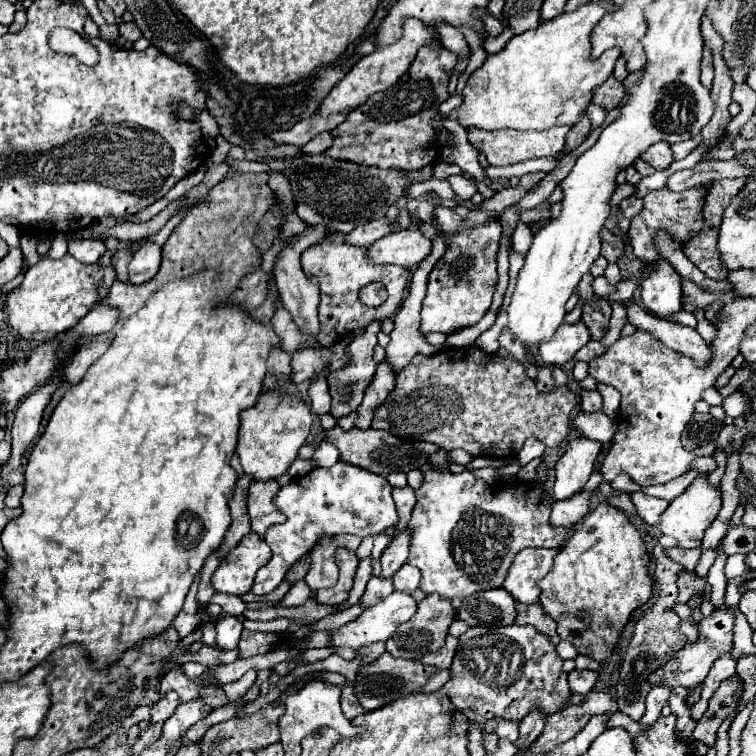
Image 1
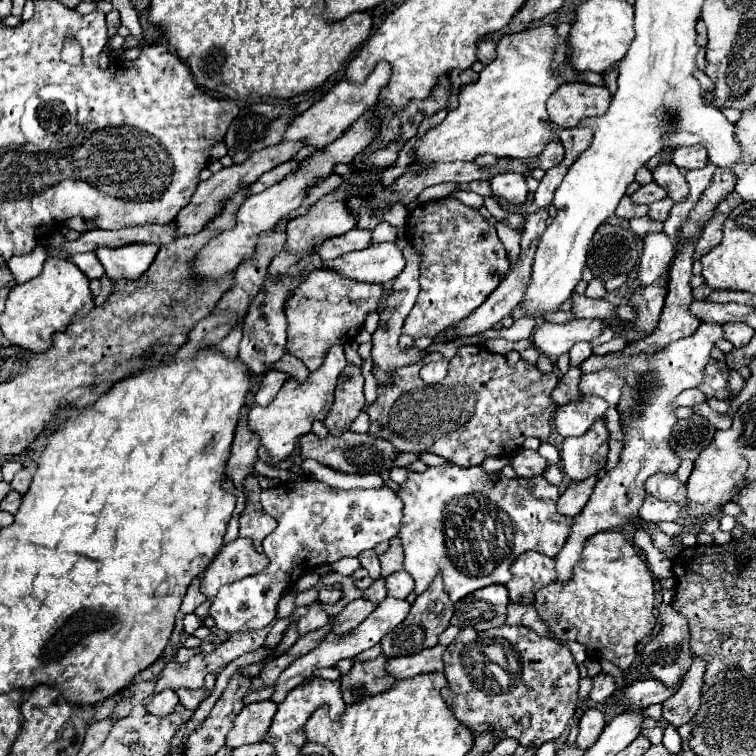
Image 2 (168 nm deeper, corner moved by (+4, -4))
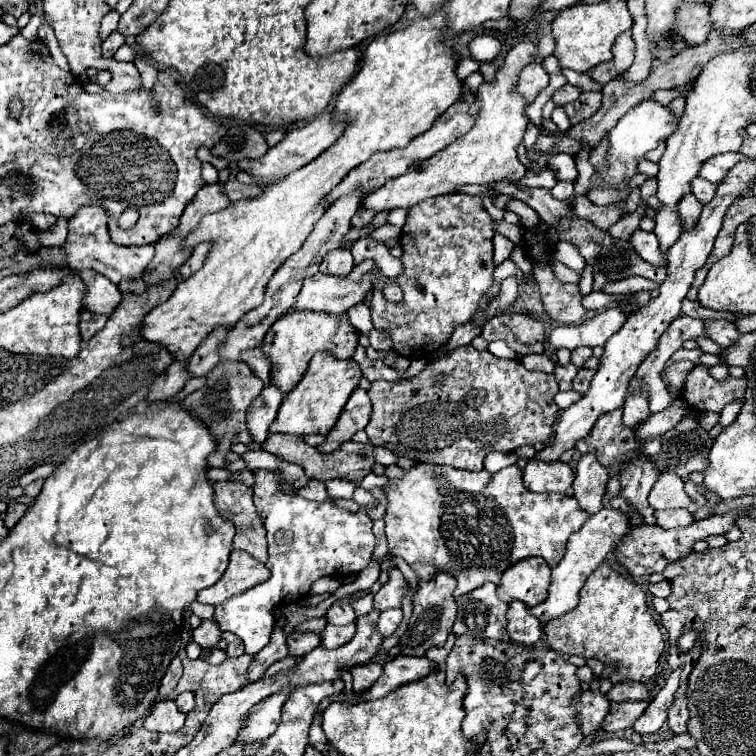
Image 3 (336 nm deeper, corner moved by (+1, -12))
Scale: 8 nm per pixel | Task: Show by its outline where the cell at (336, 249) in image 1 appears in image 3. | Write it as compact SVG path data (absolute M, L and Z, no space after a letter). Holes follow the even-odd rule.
M293 310L285 316L281 316L267 332L263 340L263 352L273 364L273 376L271 382L279 384L283 392L289 392L297 380L307 370L309 360L315 352L331 352L337 360L353 358L355 348L359 346L359 332L349 322L347 312L331 314L331 312L307 312L307 310Z

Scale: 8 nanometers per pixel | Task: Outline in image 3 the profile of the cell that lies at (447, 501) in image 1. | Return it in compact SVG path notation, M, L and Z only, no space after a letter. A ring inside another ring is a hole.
M419 464L409 470L399 480L389 480L385 486L387 494L387 512L385 520L385 534L389 540L389 552L397 558L403 558L417 574L419 580L431 580L435 572L447 572L455 576L457 588L455 598L483 586L485 582L499 584L503 572L529 556L541 556L547 560L551 568L563 560L565 544L569 536L581 528L583 520L589 518L583 512L575 498L567 494L533 494L523 484L523 472L513 464L495 474L481 470L457 470L451 466L433 466L433 464Z

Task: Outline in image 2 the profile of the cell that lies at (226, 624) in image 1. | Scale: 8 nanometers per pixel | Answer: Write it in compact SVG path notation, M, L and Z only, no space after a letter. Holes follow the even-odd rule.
M308 478L263 490L260 504L278 522L276 530L264 538L264 552L270 564L256 576L226 584L210 598L210 616L226 634L266 628L276 618L276 604L282 592L294 586L300 574L340 558L356 558L360 552L372 550L378 542L388 542L398 534L402 520L402 500L386 486L370 490L326 490L324 484Z

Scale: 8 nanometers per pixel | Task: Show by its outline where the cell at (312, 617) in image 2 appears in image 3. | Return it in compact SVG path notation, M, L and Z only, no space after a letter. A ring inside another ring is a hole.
M293 632L287 636L287 646L291 656L303 656L321 644L321 636L315 632Z

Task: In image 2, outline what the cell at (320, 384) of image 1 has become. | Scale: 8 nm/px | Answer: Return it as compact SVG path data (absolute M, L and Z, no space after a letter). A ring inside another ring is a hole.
M284 354L278 362L272 364L272 368L280 370L280 372L286 372L290 376L296 376L296 378L300 378L300 382L304 382L308 378L308 374L310 374L308 368L298 358L294 358L292 354Z

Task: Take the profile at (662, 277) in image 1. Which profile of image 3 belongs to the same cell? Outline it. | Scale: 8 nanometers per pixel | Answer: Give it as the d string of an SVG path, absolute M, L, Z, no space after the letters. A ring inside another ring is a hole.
M637 230L633 236L631 236L631 242L633 242L633 248L635 252L647 260L651 266L665 266L667 264L667 258L663 254L663 250L659 248L659 240L653 232L643 232L643 230Z

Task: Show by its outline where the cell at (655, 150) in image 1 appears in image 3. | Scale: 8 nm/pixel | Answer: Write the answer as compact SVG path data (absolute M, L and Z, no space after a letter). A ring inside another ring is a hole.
M693 194L689 196L683 196L683 200L679 200L677 204L677 214L679 214L679 220L683 224L683 228L693 228L695 222L699 220L699 214L701 214L701 204L697 202L697 198Z

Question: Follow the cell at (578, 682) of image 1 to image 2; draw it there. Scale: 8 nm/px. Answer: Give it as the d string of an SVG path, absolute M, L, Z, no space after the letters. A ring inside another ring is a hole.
M598 674L592 678L592 682L594 682L594 686L590 692L590 700L594 700L594 702L604 702L616 690L616 680L608 674Z

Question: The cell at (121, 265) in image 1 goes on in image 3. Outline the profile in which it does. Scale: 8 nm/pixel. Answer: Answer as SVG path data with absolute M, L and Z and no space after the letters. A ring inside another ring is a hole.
M87 310L81 312L81 322L79 322L79 328L81 328L81 336L83 340L89 340L95 332L99 332L107 322L107 316L97 316L97 314L91 314Z

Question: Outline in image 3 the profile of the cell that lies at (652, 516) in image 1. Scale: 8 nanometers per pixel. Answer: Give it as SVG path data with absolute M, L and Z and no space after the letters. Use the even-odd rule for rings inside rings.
M657 510L655 520L659 528L677 528L677 526L689 526L695 518L689 510Z

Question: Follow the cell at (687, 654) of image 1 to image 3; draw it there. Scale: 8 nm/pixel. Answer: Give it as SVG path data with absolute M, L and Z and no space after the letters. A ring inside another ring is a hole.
M625 700L625 702L613 702L609 708L609 714L605 716L603 730L607 732L619 732L631 728L631 724L645 712L649 702L645 700Z

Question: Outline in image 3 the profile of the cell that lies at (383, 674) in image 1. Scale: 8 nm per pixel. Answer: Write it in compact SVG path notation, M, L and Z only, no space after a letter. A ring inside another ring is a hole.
M369 662L369 664L363 664L363 666L351 668L353 692L355 694L363 694L365 690L369 690L379 680L381 672L383 672L383 666L377 664L377 662Z

